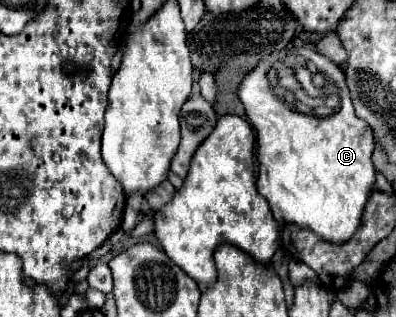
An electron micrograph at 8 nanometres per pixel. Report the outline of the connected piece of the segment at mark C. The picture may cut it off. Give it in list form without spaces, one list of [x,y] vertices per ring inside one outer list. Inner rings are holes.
[[[290,47],[264,55],[258,67],[244,77],[238,95],[258,137],[256,187],[270,203],[274,219],[308,229],[330,243],[350,241],[362,223],[364,207],[376,187],[376,169],[372,165],[374,139],[370,127],[354,113],[342,67],[326,61],[314,49]]]

